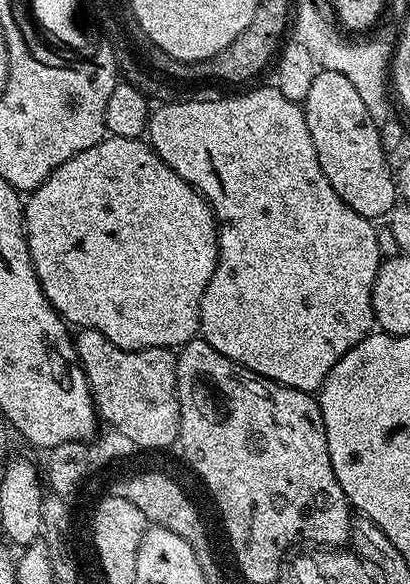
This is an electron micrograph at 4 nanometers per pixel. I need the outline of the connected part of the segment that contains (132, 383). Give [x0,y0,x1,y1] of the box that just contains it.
[76,329,181,451]

